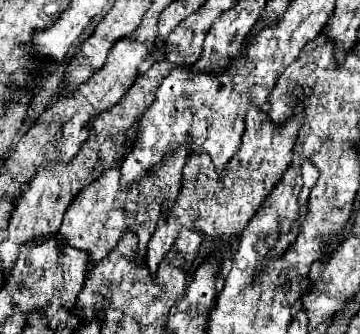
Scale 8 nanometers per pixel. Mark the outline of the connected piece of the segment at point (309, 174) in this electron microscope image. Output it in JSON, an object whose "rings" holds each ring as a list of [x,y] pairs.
{"rings":[[[308,161],[306,165],[302,165],[302,179],[304,179],[304,187],[302,187],[302,193],[300,193],[300,205],[304,205],[306,203],[306,199],[308,199],[308,193],[310,193],[310,189],[314,187],[314,183],[318,181],[318,169]]]}

